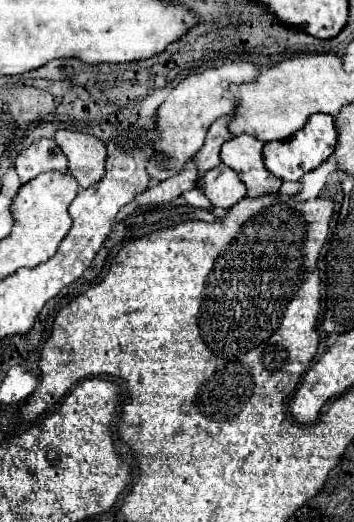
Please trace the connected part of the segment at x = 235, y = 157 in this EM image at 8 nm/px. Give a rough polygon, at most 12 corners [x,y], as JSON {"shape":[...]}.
{"shape":[[238,135],[222,145],[222,161],[248,187],[248,197],[276,193],[282,179],[266,171],[264,143]]}

